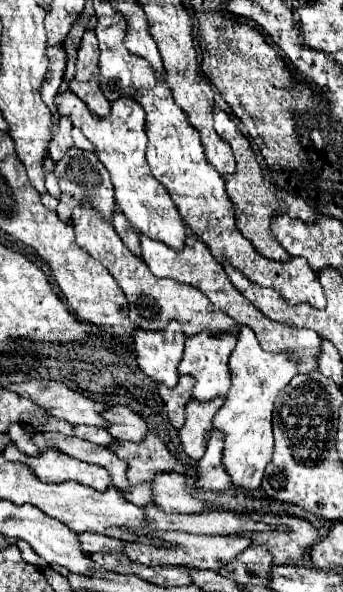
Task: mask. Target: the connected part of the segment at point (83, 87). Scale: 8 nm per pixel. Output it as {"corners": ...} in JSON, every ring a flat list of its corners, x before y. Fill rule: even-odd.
{"corners":[[88,30,80,42,78,48,78,60,76,60,76,76,70,82,70,90,84,100,88,110,96,114,98,118,106,118,110,114,110,104,104,98,96,74,98,74,98,42,96,34]]}

